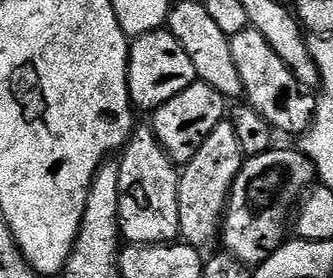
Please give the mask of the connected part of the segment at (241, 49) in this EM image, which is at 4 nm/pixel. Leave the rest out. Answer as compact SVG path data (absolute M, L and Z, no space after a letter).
M248 28L230 35L230 40L233 64L237 64L237 72L241 75L246 105L265 116L272 131L279 133L280 130L283 134L296 136L306 134L315 121L316 95L308 87L302 86L293 72L289 72L289 64L285 64L285 60L273 52L269 40L265 40L261 32Z

